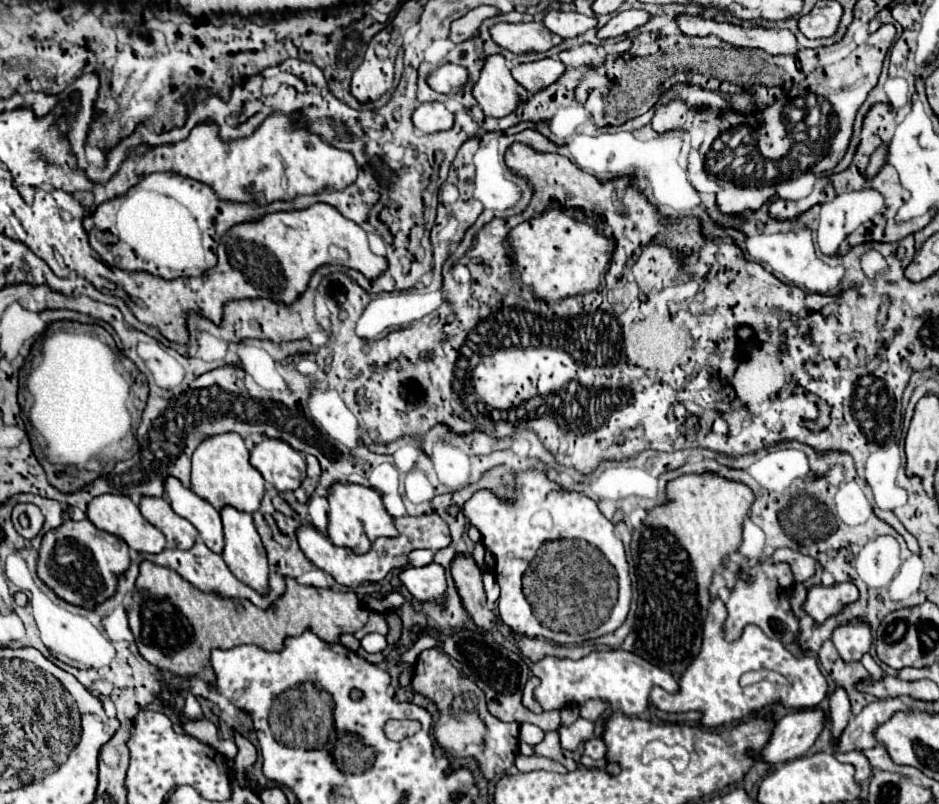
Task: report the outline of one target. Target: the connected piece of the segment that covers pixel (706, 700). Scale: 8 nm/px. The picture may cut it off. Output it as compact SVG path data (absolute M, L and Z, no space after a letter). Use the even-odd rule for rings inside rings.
M715 597L707 609L707 619L703 625L703 645L689 667L683 671L679 679L679 691L669 693L661 687L653 687L651 703L657 709L669 713L681 711L703 711L701 723L705 727L717 727L723 723L739 721L743 717L751 717L757 713L767 711L777 701L785 707L801 707L811 709L817 707L827 695L827 679L819 669L815 657L795 657L785 649L781 641L769 639L757 625L747 625L739 639L725 641L723 637L723 619L725 619L725 605L719 597ZM771 669L785 677L785 683L771 683L759 681L749 687L741 687L739 679L747 671Z

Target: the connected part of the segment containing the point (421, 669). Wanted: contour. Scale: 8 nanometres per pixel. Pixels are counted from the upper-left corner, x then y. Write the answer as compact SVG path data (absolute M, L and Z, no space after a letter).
M427 649L417 657L411 687L415 693L435 703L439 713L445 713L445 709L449 709L449 695L461 689L461 681L465 681L465 675L453 667L445 653Z

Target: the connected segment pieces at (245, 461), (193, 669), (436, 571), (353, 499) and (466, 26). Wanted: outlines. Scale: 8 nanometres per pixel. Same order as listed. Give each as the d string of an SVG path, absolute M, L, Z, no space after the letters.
M223 433L207 437L193 453L193 469L191 469L191 489L205 497L215 509L221 509L225 505L233 505L239 511L253 513L259 509L263 491L265 491L265 479L257 469L249 463L249 451L243 443L243 439L237 433Z
M141 561L129 603L129 627L139 653L151 665L183 677L201 677L213 685L215 675L209 665L213 639L217 639L217 647L221 649L255 643L267 651L277 651L285 637L303 633L305 629L311 629L317 637L325 637L327 643L339 643L341 633L355 633L367 623L369 611L361 607L353 591L341 593L299 585L291 577L285 577L285 585L285 593L269 609L259 609L247 599L225 599L217 593L203 593L169 567Z
M429 563L423 567L407 565L399 573L401 583L409 589L409 593L419 601L437 601L441 603L445 599L445 569L439 563Z
M335 483L327 495L329 501L329 539L335 545L351 547L355 553L367 553L371 543L377 537L395 537L397 529L393 525L393 517L383 507L381 495L373 487L357 485L357 483Z
M481 5L481 7L471 9L467 15L459 17L459 19L455 19L455 21L451 23L449 39L451 39L453 43L463 43L463 41L467 41L471 35L477 35L477 29L479 29L479 25L481 25L483 19L493 17L493 15L497 15L497 13L499 13L499 11L497 11L495 7L489 7L489 5Z

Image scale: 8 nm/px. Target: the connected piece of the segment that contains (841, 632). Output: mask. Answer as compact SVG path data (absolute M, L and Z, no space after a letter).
M853 621L839 625L833 631L831 641L835 643L843 661L859 661L871 645L871 625L867 621Z

